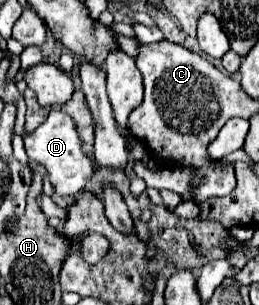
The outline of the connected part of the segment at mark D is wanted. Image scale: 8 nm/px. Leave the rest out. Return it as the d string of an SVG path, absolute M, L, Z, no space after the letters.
M53 109L47 121L25 137L25 151L31 161L47 169L51 185L59 195L77 195L85 187L85 177L93 173L93 161L81 151L81 141L75 133L75 125L71 117L61 109Z

